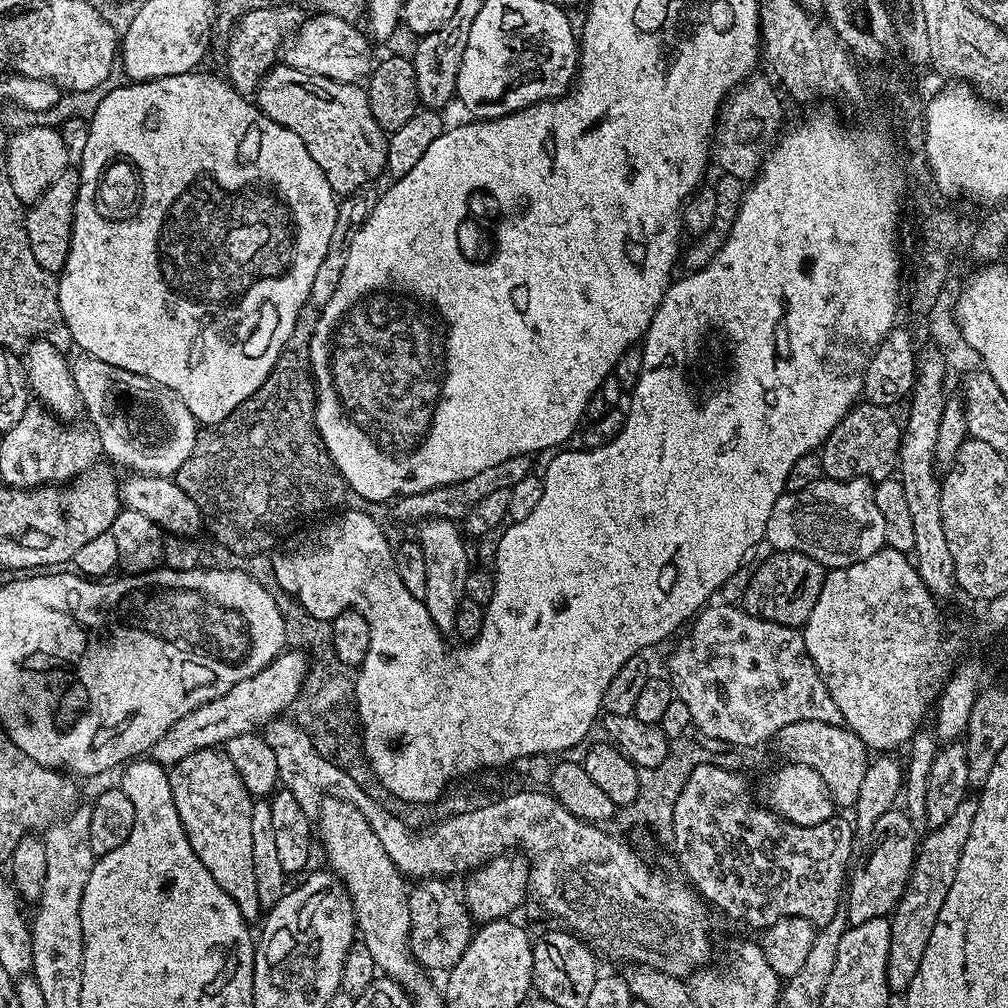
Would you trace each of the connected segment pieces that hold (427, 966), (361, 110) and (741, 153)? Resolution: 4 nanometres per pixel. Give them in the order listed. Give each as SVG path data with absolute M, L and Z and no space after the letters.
M444 878L421 879L411 885L408 894L410 906L410 938L408 945L412 956L425 970L444 968L451 970L462 958L466 946L472 941L474 921L464 903L463 895L451 888Z
M276 66L260 81L254 103L271 120L294 130L306 142L310 158L318 162L337 197L350 197L385 175L389 133L377 122L368 93L359 83L343 84L322 78L322 74Z
M753 74L731 93L718 117L714 137L714 160L720 163L720 172L751 181L761 171L764 158L772 151L784 124L784 108L772 89L773 81L761 74Z

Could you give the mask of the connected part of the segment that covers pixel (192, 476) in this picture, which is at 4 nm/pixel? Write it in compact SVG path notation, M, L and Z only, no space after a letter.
M298 334L292 337L288 347L278 358L274 370L270 370L266 382L262 382L262 386L258 386L254 395L246 398L246 402L242 402L236 407L221 424L204 426L197 431L194 450L190 454L190 458L186 458L186 462L182 462L182 466L176 471L174 477L176 484L182 486L182 490L186 490L186 494L190 494L190 498L194 498L194 506L198 506L198 510L204 516L207 531L212 531L213 538L232 556L249 556L259 552L271 553L299 525L296 523L303 516L312 516L315 512L324 512L320 514L331 513L333 510L339 509L343 505L340 503L347 496L350 496L347 482L344 481L342 474L334 466L330 454L324 449L324 444L320 441L320 432L316 428L316 417L314 415L317 405L314 364L310 362L307 343L304 343L303 338L302 340L301 338L302 336Z

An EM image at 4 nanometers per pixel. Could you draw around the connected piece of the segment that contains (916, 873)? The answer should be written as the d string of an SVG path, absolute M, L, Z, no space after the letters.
M978 799L964 800L947 822L942 822L942 826L931 829L927 833L929 836L919 841L912 877L909 878L902 898L896 903L890 916L892 922L890 954L886 962L889 993L907 992L910 982L914 982L918 974L918 966L922 966L922 954L926 954L926 946L930 942L930 930L934 930L936 915L942 910L942 902L946 902L946 894L950 894L950 886L954 886L954 874L958 874L958 862L962 858L966 838L970 838L970 826L974 826L974 814L978 814Z

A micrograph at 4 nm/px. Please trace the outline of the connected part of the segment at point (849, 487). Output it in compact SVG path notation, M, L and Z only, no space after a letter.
M825 478L801 492L785 491L770 512L765 541L775 551L806 554L828 570L870 558L886 544L886 518L878 510L873 481Z

